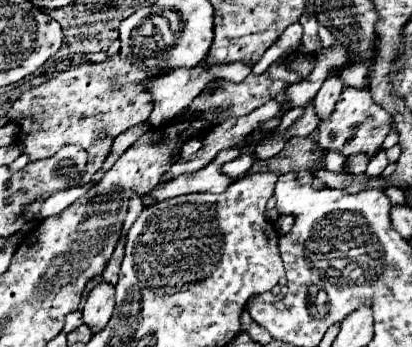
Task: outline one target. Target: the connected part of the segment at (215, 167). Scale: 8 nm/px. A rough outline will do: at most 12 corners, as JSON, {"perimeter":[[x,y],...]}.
{"perimeter":[[223,150],[199,172],[157,184],[151,198],[167,200],[193,192],[225,192],[233,178],[221,172],[239,156]]}

